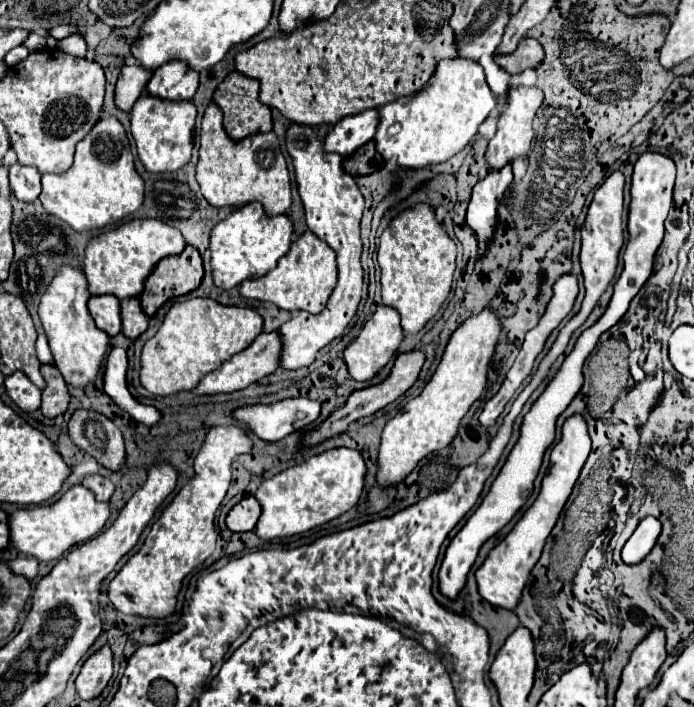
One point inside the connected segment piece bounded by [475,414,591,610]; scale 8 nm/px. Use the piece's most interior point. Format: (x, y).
(502, 577)

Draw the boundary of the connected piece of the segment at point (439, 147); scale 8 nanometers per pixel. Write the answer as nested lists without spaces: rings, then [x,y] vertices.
[[[445,58],[437,62],[437,68],[429,82],[417,92],[385,106],[377,108],[379,126],[375,142],[367,142],[353,156],[343,160],[343,168],[351,176],[371,174],[383,168],[385,160],[395,160],[403,168],[425,168],[429,164],[447,162],[461,152],[477,134],[481,122],[495,108],[495,96],[485,82],[485,72],[477,62],[463,58]]]

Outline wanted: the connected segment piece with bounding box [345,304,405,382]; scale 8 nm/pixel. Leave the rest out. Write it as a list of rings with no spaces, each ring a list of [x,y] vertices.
[[[379,304],[375,314],[371,316],[371,320],[363,326],[361,334],[355,338],[355,342],[345,348],[345,364],[349,366],[351,378],[355,378],[359,382],[371,380],[391,360],[391,356],[397,352],[403,336],[405,336],[405,332],[401,328],[399,312],[395,308],[391,308],[391,306]]]

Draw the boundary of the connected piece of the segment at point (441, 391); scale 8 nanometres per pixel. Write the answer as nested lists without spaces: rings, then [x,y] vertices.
[[[485,306],[479,314],[469,316],[451,334],[441,362],[431,380],[425,384],[423,392],[407,402],[401,412],[397,412],[397,416],[391,418],[383,428],[377,474],[381,486],[393,486],[401,482],[423,456],[445,448],[455,438],[461,418],[469,412],[471,404],[481,398],[487,386],[487,370],[501,334],[503,322],[491,306]]]

